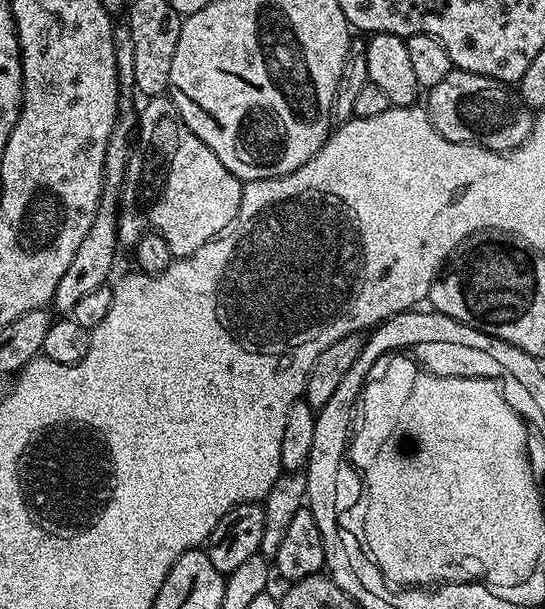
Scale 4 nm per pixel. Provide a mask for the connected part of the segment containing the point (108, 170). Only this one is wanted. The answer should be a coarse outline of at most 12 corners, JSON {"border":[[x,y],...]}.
{"border":[[122,97],[99,207],[53,299],[69,312],[108,285],[136,106]]}

